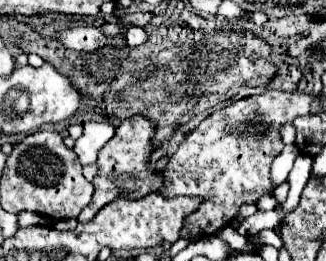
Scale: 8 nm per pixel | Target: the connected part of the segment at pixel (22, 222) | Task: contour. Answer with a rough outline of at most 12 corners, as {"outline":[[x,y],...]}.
{"outline":[[21,212],[19,228],[43,222],[43,216],[35,212]]}

